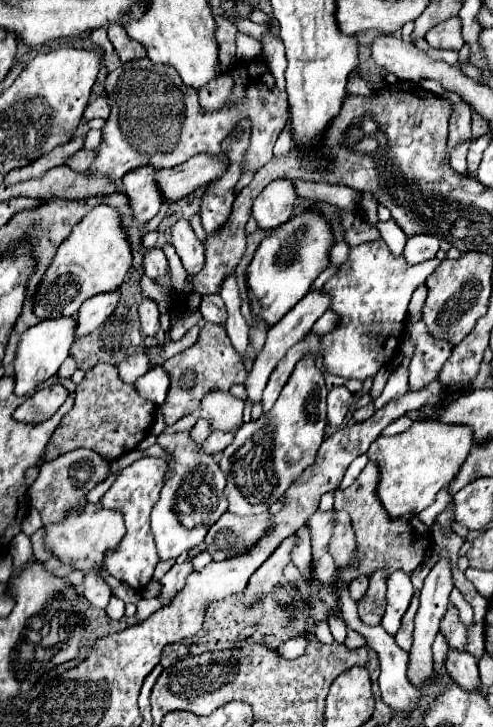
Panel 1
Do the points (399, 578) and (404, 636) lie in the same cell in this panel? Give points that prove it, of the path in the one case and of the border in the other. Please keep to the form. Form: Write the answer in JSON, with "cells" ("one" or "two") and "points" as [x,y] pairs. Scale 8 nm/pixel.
{"cells":"two","points":[[394,636],[397,634],[402,618],[405,616],[405,613],[409,608],[411,599],[414,596]]}

